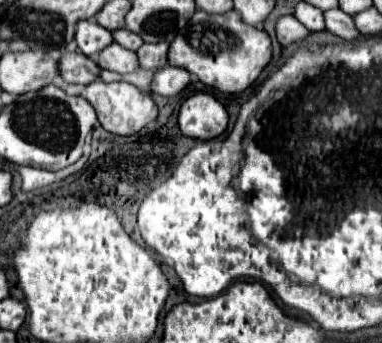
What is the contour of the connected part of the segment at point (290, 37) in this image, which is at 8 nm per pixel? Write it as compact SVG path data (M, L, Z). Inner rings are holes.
M283 16L279 22L277 22L277 40L283 44L283 46L291 46L291 44L299 44L303 42L305 38L309 38L311 32L301 24L297 22L295 16Z

